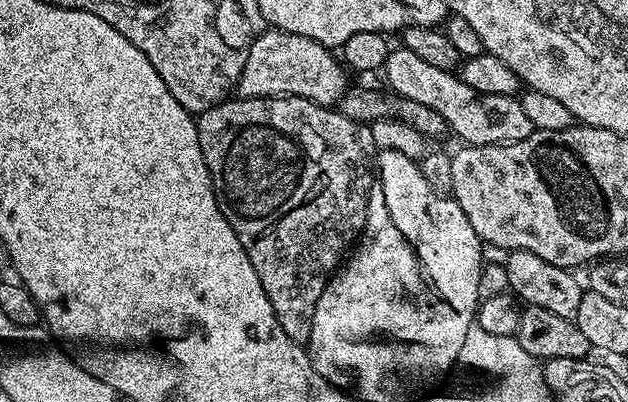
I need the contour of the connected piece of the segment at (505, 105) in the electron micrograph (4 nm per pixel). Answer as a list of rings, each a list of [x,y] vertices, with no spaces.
[[[396,46],[389,51],[382,69],[382,76],[388,79],[387,87],[395,95],[410,98],[410,102],[422,102],[422,106],[430,106],[438,114],[442,114],[456,127],[457,133],[465,141],[481,144],[482,142],[498,142],[499,140],[517,140],[534,131],[530,118],[530,110],[526,110],[524,100],[502,98],[498,94],[486,94],[486,90],[478,90],[467,75],[450,70],[437,70],[423,58]]]

